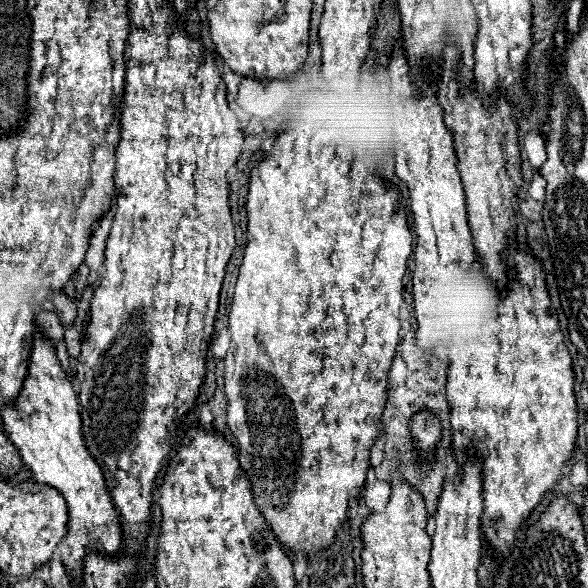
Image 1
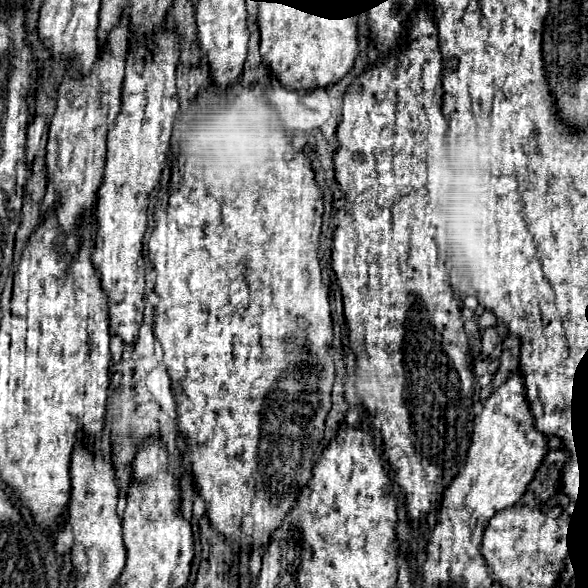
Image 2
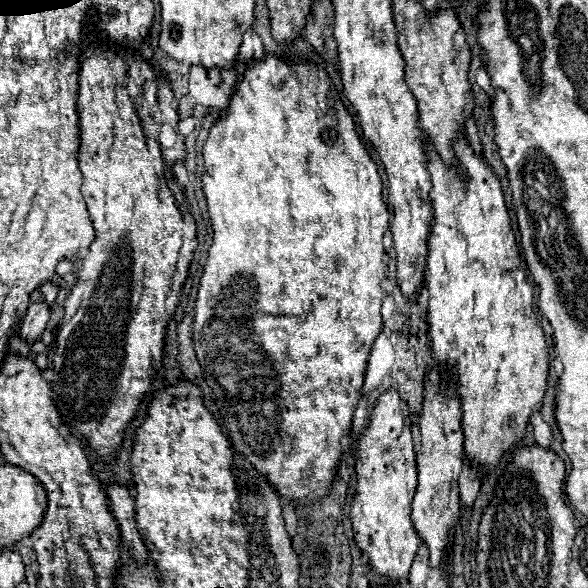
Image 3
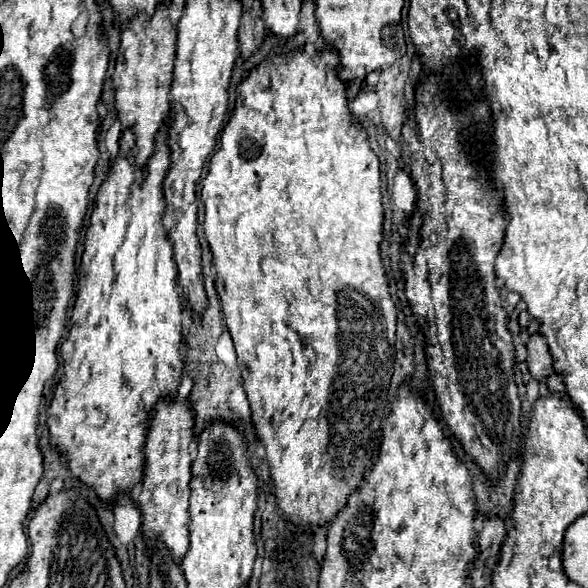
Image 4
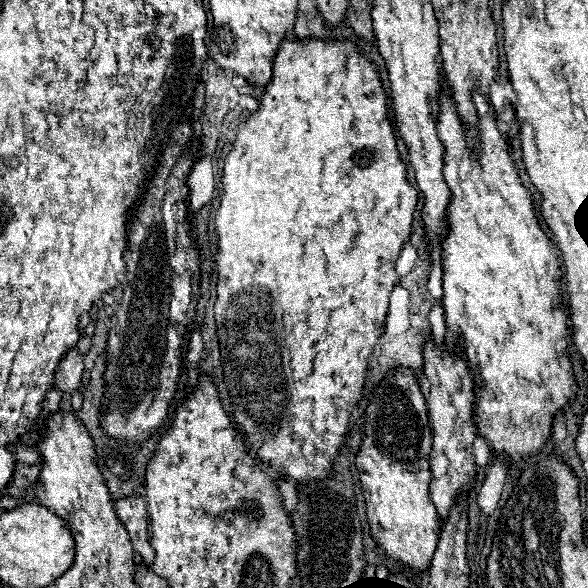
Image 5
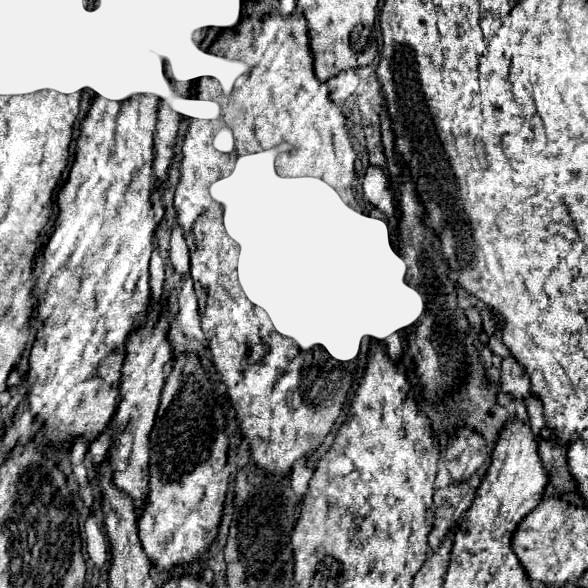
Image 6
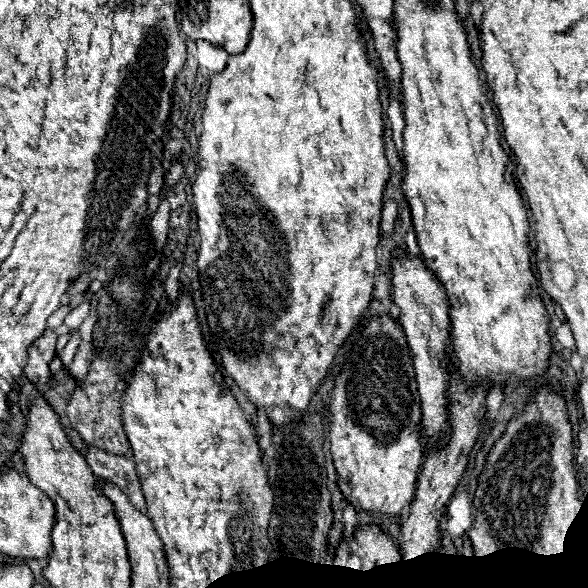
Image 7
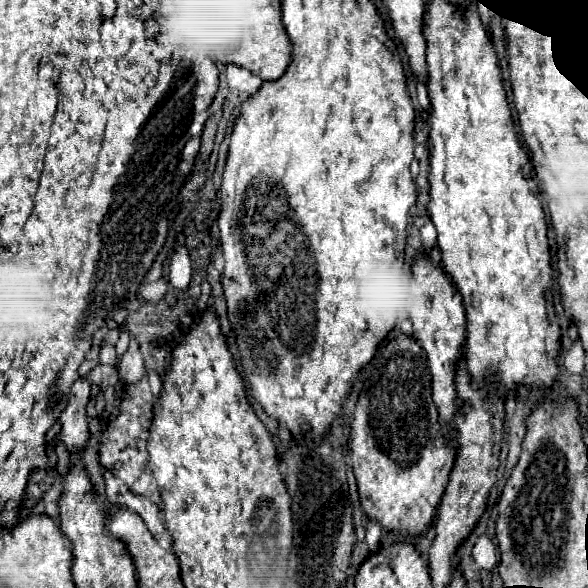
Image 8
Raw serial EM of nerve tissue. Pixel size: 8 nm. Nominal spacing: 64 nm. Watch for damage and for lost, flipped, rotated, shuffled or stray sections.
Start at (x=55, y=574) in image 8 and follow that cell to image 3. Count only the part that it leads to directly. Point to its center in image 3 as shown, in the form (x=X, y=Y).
(x=1, y=504)

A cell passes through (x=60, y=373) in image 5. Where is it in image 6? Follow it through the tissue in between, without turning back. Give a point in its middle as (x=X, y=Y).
(x=514, y=379)

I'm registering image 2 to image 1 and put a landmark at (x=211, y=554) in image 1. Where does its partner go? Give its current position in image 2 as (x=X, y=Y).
(x=340, y=567)

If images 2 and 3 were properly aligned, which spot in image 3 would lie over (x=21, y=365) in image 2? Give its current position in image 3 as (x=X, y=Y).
(x=509, y=327)

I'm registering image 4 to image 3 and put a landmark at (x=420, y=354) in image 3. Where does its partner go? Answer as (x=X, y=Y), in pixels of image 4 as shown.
(x=191, y=402)

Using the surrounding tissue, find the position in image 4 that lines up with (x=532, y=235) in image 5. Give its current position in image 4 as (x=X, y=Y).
(x=94, y=234)

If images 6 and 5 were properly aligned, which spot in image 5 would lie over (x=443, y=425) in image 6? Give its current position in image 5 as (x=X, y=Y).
(x=142, y=437)

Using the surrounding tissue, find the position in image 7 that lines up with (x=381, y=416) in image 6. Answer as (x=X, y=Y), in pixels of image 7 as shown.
(x=182, y=384)

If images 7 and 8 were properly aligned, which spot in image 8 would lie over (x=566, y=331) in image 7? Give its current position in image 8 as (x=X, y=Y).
(x=577, y=359)

